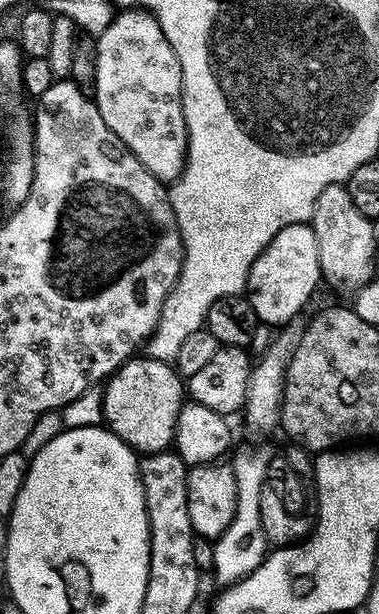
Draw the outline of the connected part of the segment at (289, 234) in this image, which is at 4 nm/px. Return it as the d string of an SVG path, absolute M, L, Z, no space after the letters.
M301 221L276 231L272 243L268 243L256 263L252 263L244 293L249 297L252 311L256 311L263 326L285 327L291 324L295 320L294 316L309 303L310 296L318 289L318 281L322 280L316 231L313 224Z

